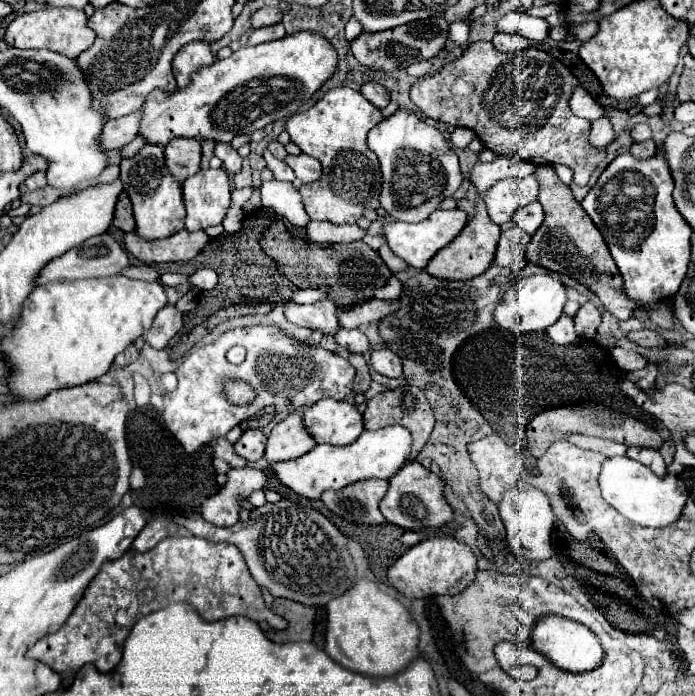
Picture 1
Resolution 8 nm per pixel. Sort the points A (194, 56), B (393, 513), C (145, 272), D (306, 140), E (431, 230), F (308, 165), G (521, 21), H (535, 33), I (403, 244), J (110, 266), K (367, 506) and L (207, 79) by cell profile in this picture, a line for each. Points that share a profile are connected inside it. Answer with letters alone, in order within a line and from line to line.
A
B
C
D
E I
F
G H
J
K
L

